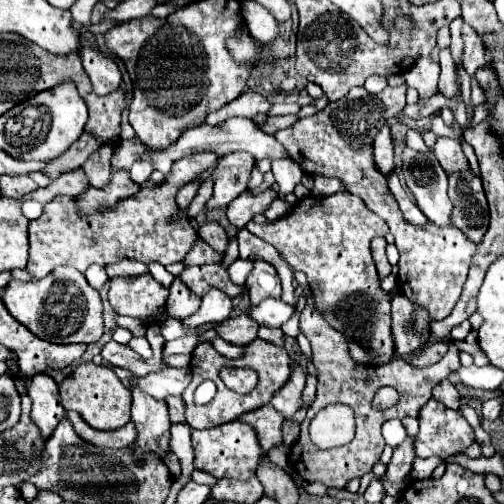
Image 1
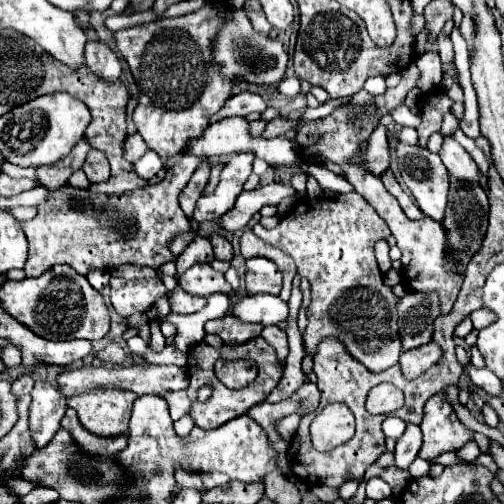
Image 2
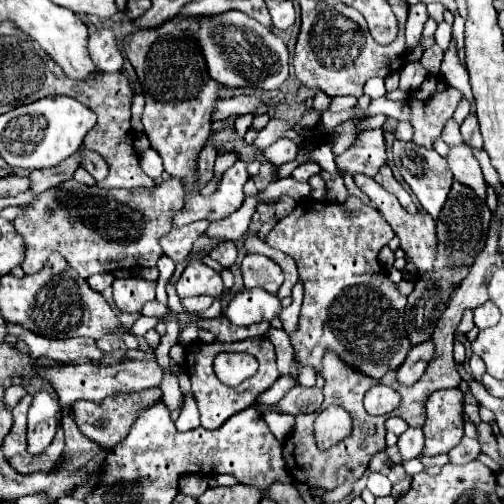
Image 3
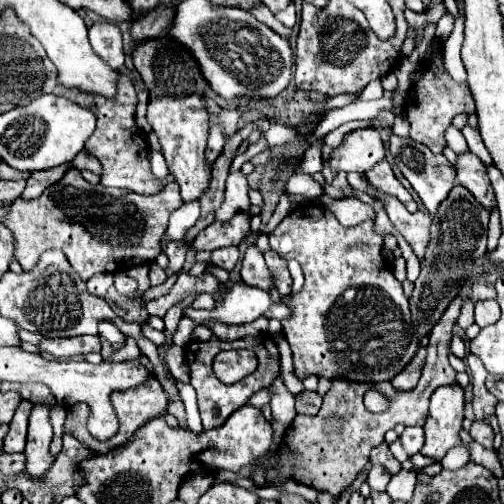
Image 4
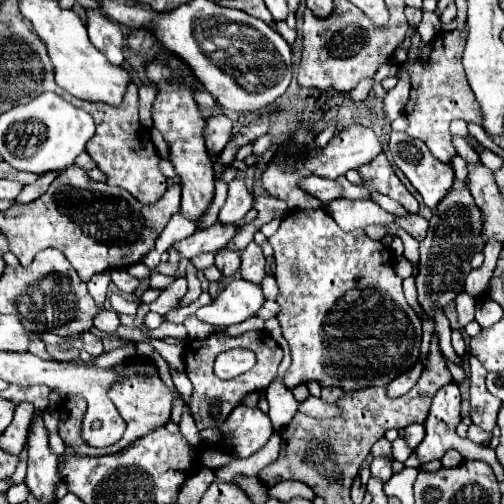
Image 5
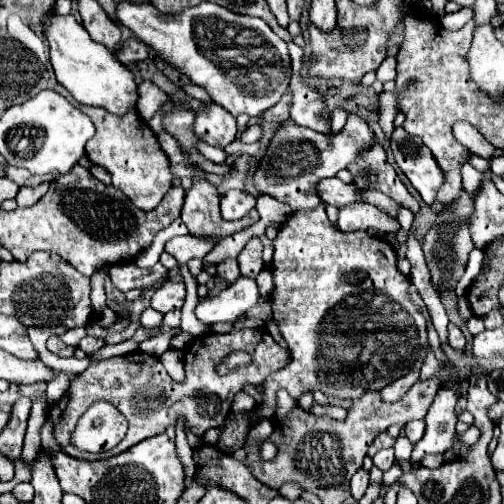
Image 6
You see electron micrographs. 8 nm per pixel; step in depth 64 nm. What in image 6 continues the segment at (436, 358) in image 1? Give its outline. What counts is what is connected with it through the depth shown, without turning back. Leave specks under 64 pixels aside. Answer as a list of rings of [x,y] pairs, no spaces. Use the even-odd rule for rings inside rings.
[[[414,370],[414,372],[408,372],[406,376],[402,376],[400,380],[388,384],[388,388],[382,388],[380,390],[380,398],[384,402],[396,402],[396,400],[400,400],[410,390],[410,386],[414,386],[418,382],[418,374],[420,372]]]

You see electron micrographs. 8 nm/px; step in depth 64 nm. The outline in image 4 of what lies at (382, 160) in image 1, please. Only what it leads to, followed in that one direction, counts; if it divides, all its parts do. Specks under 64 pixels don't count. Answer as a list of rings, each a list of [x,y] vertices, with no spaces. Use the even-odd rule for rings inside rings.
[[[358,128],[350,132],[338,148],[332,150],[328,162],[322,166],[326,182],[338,172],[366,172],[384,158],[384,144],[374,128]]]

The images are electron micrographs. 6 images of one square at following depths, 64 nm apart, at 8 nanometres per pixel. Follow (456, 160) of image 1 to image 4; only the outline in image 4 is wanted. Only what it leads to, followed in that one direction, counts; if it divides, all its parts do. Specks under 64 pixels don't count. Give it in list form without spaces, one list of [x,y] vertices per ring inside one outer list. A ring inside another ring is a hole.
[[[466,152],[458,156],[458,164],[456,164],[456,178],[458,182],[468,188],[474,198],[488,208],[490,212],[496,208],[496,196],[494,196],[494,188],[490,184],[490,178],[486,174],[486,166],[478,160],[476,154]]]

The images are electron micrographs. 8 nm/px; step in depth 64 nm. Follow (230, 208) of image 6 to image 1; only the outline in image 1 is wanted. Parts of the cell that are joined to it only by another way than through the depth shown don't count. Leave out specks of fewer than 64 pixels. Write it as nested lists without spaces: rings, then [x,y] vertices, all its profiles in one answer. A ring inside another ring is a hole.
[[[232,152],[220,158],[218,168],[214,170],[214,196],[208,200],[210,210],[228,206],[236,196],[240,196],[250,180],[254,168],[254,158],[246,152]]]

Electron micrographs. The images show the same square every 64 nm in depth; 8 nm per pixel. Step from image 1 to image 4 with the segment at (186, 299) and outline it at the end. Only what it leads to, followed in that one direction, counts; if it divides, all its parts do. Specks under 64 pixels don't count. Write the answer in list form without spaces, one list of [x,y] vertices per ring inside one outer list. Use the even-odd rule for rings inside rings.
[[[203,293],[196,296],[192,308],[199,309],[212,309],[215,306],[215,299],[211,294]]]

